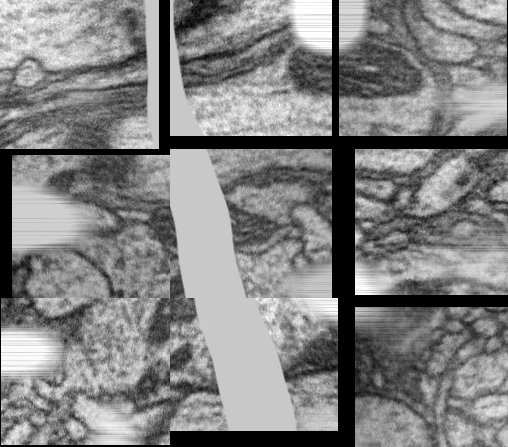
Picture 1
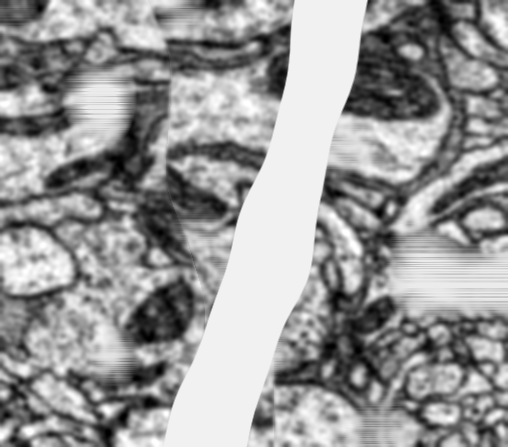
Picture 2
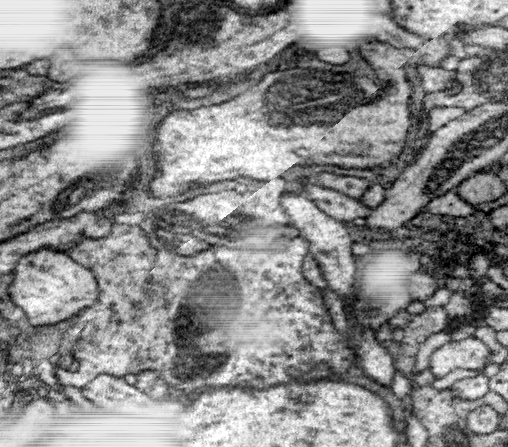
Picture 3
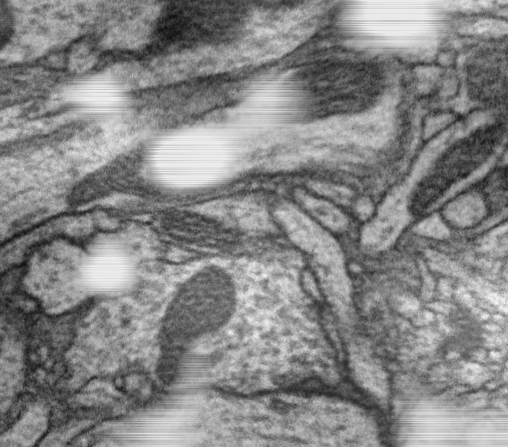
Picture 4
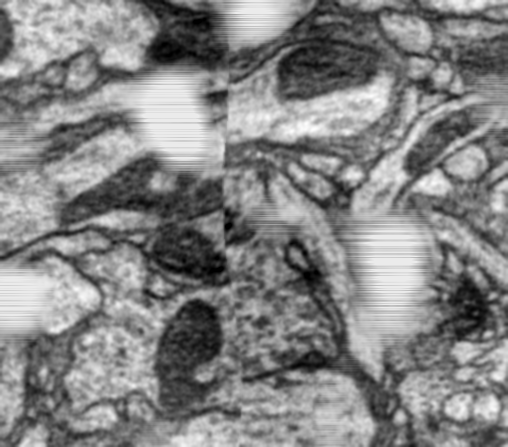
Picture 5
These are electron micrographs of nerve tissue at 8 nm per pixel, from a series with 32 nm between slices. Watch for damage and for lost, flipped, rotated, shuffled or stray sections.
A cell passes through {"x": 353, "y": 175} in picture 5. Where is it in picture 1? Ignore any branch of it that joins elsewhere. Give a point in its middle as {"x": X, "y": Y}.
{"x": 404, "y": 202}

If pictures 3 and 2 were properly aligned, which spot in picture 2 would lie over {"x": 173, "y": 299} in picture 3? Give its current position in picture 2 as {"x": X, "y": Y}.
{"x": 126, "y": 307}

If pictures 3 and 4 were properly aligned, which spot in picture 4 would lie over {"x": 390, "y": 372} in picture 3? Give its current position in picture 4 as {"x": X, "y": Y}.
{"x": 386, "y": 387}

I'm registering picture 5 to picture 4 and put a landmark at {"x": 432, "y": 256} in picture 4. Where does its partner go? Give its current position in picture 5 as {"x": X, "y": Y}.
{"x": 439, "y": 222}

